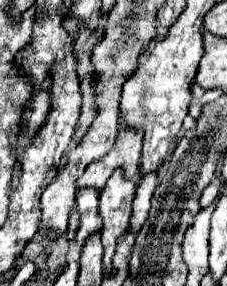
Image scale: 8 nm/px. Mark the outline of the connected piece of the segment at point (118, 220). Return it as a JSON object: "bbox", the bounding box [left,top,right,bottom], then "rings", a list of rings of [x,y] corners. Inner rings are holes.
{"bbox":[100,170,136,270],"rings":[[[116,170],[104,190],[100,192],[100,214],[104,218],[102,226],[102,244],[104,244],[104,268],[112,270],[112,256],[116,252],[118,236],[128,230],[128,218],[132,214],[132,194],[136,190],[136,182],[124,178],[120,170]]]}

